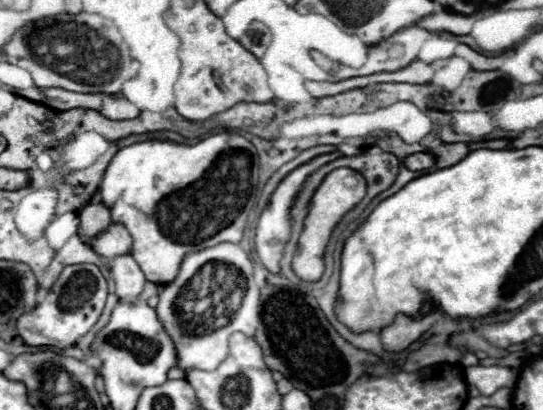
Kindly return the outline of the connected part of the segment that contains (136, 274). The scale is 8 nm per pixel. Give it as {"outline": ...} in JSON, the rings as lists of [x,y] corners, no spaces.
{"outline":[[[121,256],[115,258],[111,264],[111,274],[115,280],[115,294],[119,300],[133,300],[139,298],[139,294],[143,292],[145,286],[145,276],[141,272],[141,268],[137,266],[137,262],[133,260],[133,256]]]}

